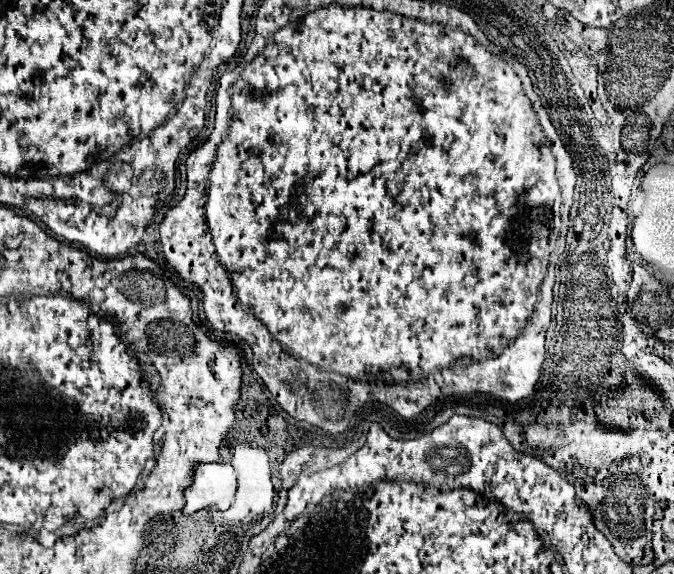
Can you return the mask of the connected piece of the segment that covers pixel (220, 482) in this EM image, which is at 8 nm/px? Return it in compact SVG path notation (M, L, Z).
M203 463L195 467L193 483L187 487L185 495L191 495L183 507L185 515L217 505L227 509L233 503L237 491L237 475L229 463Z

